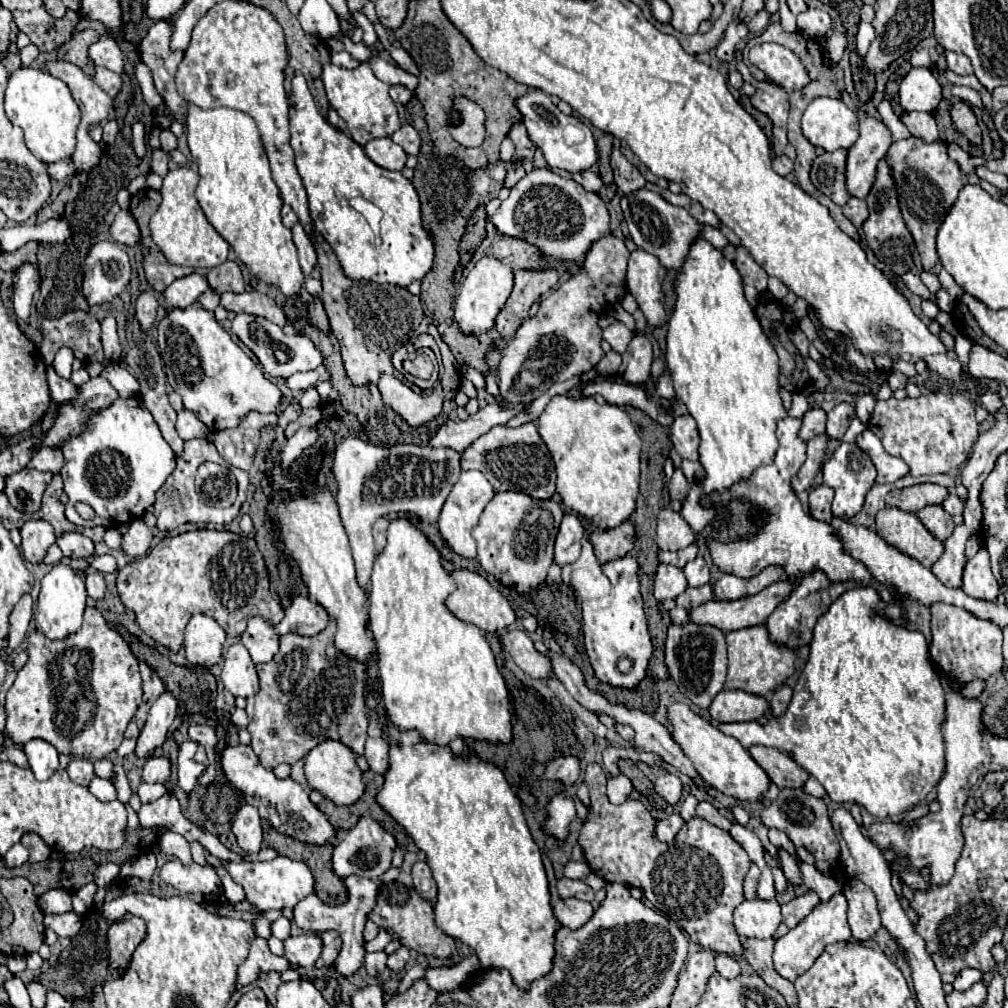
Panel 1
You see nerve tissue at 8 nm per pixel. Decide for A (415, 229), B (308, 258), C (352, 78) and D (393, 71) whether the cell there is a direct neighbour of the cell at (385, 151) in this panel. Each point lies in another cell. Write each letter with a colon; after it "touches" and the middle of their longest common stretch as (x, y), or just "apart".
A: touches (376, 163)
B: apart
C: touches (377, 137)
D: apart

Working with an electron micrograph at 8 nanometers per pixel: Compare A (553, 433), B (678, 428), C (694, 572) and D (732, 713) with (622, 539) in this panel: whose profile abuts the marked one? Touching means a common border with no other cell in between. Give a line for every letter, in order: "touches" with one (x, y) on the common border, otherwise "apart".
A: touches (615, 526)
B: apart
C: apart
D: apart

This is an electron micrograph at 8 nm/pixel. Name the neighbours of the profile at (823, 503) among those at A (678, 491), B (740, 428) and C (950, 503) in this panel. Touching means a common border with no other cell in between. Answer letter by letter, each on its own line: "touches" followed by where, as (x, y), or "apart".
A: apart
B: apart
C: apart

